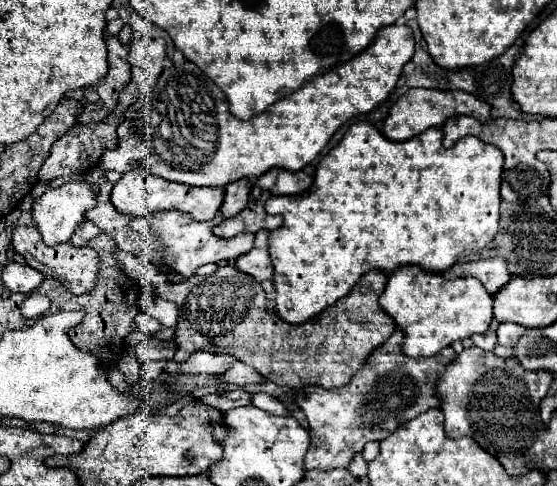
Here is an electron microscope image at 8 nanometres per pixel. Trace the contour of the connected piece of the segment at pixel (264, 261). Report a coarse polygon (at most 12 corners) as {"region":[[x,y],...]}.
{"region":[[258,231],[254,249],[236,259],[236,269],[258,283],[272,279],[268,231]]}

